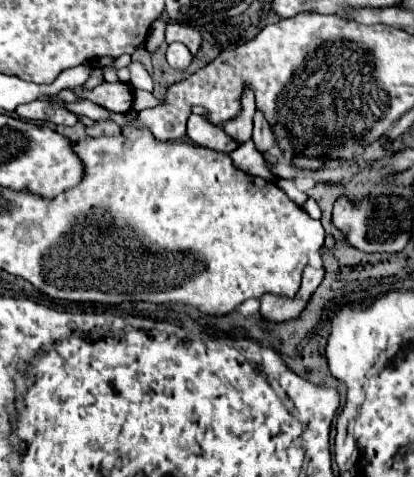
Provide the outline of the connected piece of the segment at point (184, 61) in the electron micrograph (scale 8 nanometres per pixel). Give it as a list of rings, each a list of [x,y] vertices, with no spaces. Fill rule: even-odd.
[[[171,43],[167,47],[167,63],[177,69],[177,71],[185,71],[193,61],[191,51],[183,45],[183,43]]]

